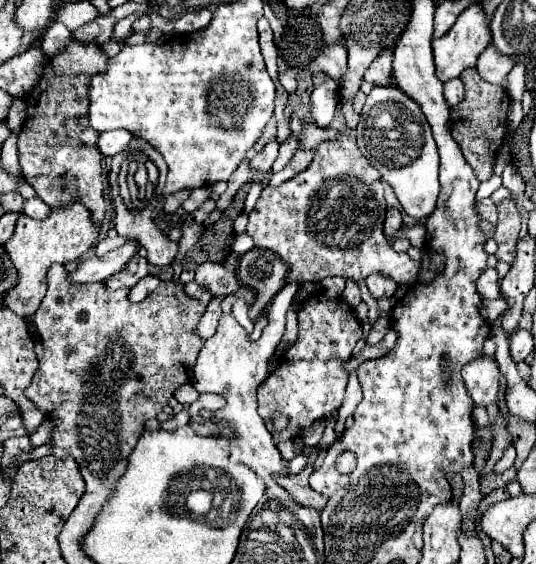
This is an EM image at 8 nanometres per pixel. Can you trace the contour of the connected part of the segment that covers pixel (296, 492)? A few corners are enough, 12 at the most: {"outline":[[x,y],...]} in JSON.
{"outline":[[318,447],[298,475],[276,475],[296,503],[322,511],[328,499],[308,485]]}

